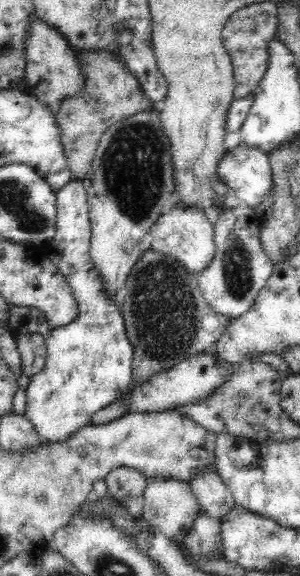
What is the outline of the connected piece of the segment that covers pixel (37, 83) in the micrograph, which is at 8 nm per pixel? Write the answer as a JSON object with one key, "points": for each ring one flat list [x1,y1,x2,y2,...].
{"points":[[39,18,27,28,25,38,25,78,29,93,39,101,56,108,67,97,78,97,85,84,85,77,76,60,76,52,69,42,51,25]]}

